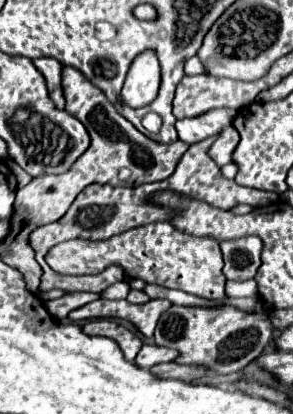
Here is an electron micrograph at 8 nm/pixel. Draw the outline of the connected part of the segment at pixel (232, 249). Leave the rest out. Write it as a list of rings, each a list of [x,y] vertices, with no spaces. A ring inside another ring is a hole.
[[[244,236],[222,242],[224,252],[224,276],[226,280],[250,280],[260,266],[262,240],[258,236]]]

